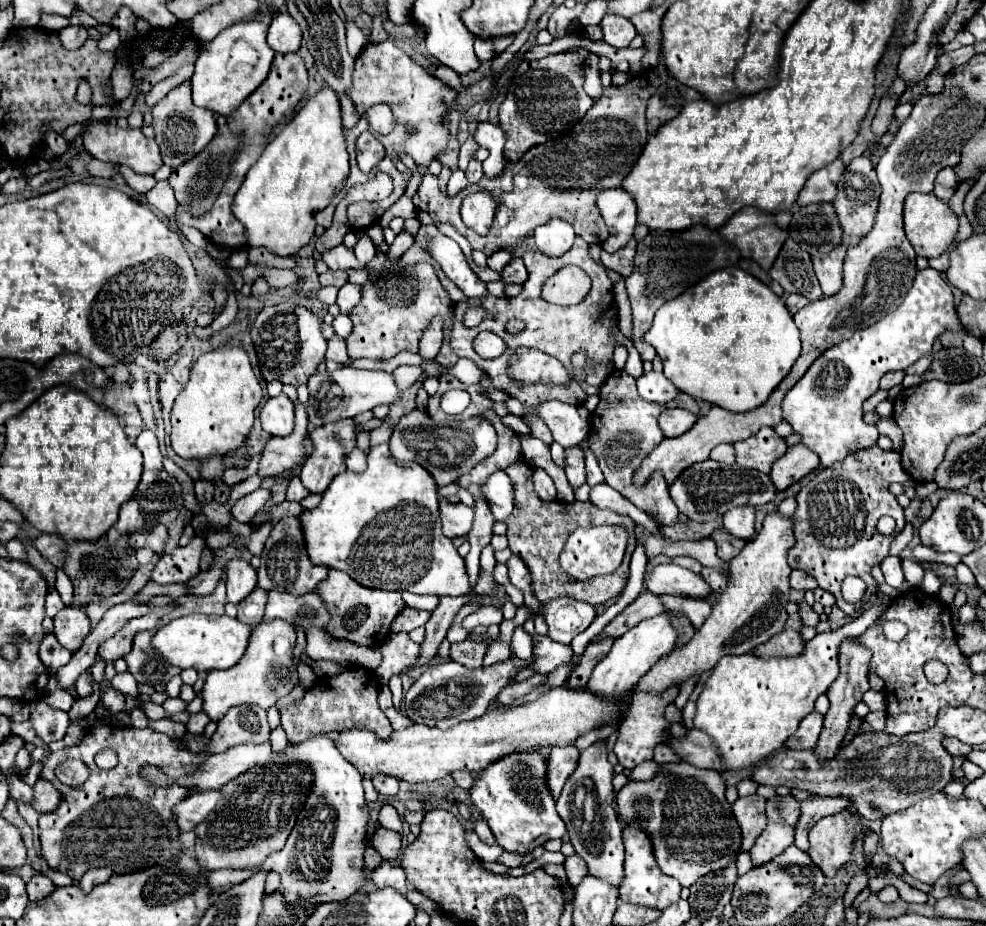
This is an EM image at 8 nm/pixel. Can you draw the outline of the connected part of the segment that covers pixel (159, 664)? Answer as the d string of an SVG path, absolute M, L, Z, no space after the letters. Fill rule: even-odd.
M146 630L146 632L138 632L132 644L132 652L124 656L128 670L132 672L132 676L136 678L136 682L140 684L150 684L150 686L160 686L166 684L172 676L180 674L180 668L168 664L164 658L160 658L152 646L150 646L150 638L156 632L154 630Z

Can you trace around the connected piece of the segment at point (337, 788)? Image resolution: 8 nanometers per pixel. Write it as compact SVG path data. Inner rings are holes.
M312 734L308 736L308 740L300 744L288 744L284 750L278 752L278 756L282 758L304 764L314 776L314 784L310 784L306 804L298 814L296 826L292 828L286 846L280 852L268 856L264 864L250 872L208 872L208 886L224 888L250 878L256 870L276 870L282 876L284 896L292 904L296 902L296 898L306 898L312 904L346 900L360 890L366 880L364 836L368 824L362 776L334 746L336 744L326 734Z

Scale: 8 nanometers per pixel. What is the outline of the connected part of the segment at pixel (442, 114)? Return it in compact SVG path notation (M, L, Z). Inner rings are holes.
M388 38L380 44L368 44L360 56L356 58L356 70L352 76L352 102L356 104L356 110L360 112L360 122L352 128L352 130L344 130L346 132L346 142L348 142L348 154L350 154L350 178L346 182L346 186L342 188L340 194L334 196L334 200L316 214L316 222L324 228L330 228L332 224L332 216L334 216L334 208L336 204L346 196L346 190L354 184L362 184L366 182L366 176L360 172L357 164L356 156L356 138L362 132L372 132L386 148L386 152L406 152L408 156L412 156L412 160L416 162L416 166L428 166L434 160L440 160L440 156L446 152L448 140L450 140L450 124L448 124L448 114L454 110L456 104L456 96L458 92L450 86L446 86L442 80L430 76L420 64L416 64L404 50L400 50L394 44L394 38ZM374 104L390 104L394 118L396 118L396 128L390 134L378 134L370 128L368 120L366 120L366 110ZM406 126L414 128L416 132L408 132Z

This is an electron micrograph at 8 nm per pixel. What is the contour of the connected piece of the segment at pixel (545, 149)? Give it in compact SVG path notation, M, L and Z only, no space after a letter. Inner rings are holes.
M644 74L642 76L634 76L632 82L628 82L624 86L614 86L612 84L608 88L604 88L604 92L598 98L598 102L594 104L594 108L576 126L576 132L568 132L568 134L564 134L558 140L544 142L544 144L538 144L538 146L530 148L516 162L508 162L506 160L506 166L504 166L500 176L494 176L494 178L484 176L478 184L468 184L456 196L448 196L446 192L442 192L436 176L424 174L422 184L418 188L418 198L428 204L428 213L434 221L452 224L460 234L466 236L466 240L470 242L470 246L474 250L480 250L486 256L492 256L498 250L514 250L512 246L518 246L522 240L526 240L534 232L534 228L538 224L544 224L552 216L560 216L566 222L570 222L576 228L576 234L582 236L588 244L602 244L602 242L606 242L610 234L608 234L608 228L606 228L606 224L604 224L604 220L602 220L602 216L598 212L596 196L602 190L620 188L624 178L630 174L630 168L636 164L636 160L640 158L640 154L642 154L642 150L646 146L648 134L646 134L646 116L644 116L644 112L646 112L646 100L650 98L650 92L648 92L648 84L646 84L644 78L648 78L648 76L644 76ZM474 190L488 190L498 200L502 200L502 204L500 204L500 208L498 208L498 212L495 214L492 228L490 228L490 232L486 236L478 236L476 232L468 230L464 226L464 222L460 220L462 198L468 192L474 192Z

